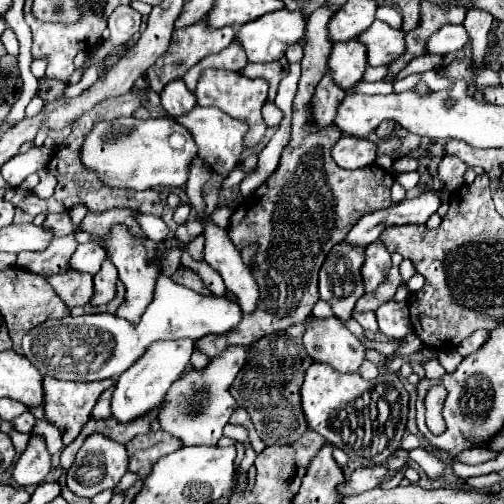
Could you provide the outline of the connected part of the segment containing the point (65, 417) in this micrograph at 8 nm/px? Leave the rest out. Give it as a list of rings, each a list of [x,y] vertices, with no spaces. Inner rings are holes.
[[[45,376],[43,378],[43,388],[45,388],[45,418],[49,424],[57,426],[61,430],[63,436],[63,444],[71,444],[77,434],[81,432],[81,426],[89,420],[89,414],[97,402],[97,398],[101,396],[103,390],[107,390],[109,386],[113,386],[115,380],[99,380],[99,382],[67,382],[67,380],[57,380],[53,376]]]

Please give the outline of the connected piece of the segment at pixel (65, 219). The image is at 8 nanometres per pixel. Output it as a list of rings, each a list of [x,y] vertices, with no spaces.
[[[49,214],[43,222],[43,228],[49,228],[53,232],[53,236],[65,236],[75,232],[69,214]]]

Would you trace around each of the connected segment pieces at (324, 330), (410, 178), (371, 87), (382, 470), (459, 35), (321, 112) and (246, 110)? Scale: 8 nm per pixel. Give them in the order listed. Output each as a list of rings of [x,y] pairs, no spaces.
[[[317,318],[311,322],[305,330],[303,344],[315,362],[329,364],[337,372],[359,372],[367,352],[365,344],[355,338],[337,318]]]
[[[405,172],[397,176],[397,182],[401,182],[401,186],[405,186],[405,190],[411,190],[419,184],[419,172]]]
[[[379,80],[379,82],[359,82],[355,84],[353,88],[347,90],[347,94],[351,92],[363,92],[363,94],[391,94],[393,92],[393,83],[385,82],[385,80]]]
[[[369,466],[369,468],[357,468],[353,470],[351,478],[339,488],[343,496],[367,492],[375,486],[379,486],[387,476],[387,466]]]
[[[441,26],[427,42],[427,54],[451,54],[461,50],[469,42],[469,36],[463,26]]]
[[[325,74],[317,84],[309,106],[309,116],[313,116],[313,128],[331,126],[333,116],[337,114],[337,104],[341,104],[343,98],[345,98],[345,92],[337,84],[333,84],[329,74]]]
[[[207,68],[201,72],[195,96],[197,96],[197,104],[201,106],[215,106],[233,118],[245,120],[249,124],[249,134],[245,136],[245,148],[255,148],[261,144],[267,132],[267,124],[263,122],[263,116],[261,116],[261,106],[267,100],[267,88],[269,86],[263,78],[251,80],[239,72],[231,72],[225,68]]]

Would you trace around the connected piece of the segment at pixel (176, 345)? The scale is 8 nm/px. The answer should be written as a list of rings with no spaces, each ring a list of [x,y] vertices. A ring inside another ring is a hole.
[[[193,340],[153,342],[145,350],[145,354],[119,376],[117,388],[115,388],[115,394],[111,400],[113,418],[117,418],[119,422],[129,422],[129,420],[135,420],[135,418],[147,414],[155,406],[159,406],[165,398],[165,392],[169,390],[169,384],[173,384],[173,380],[177,380],[177,376],[181,376],[181,372],[187,370],[191,354],[193,354]]]

